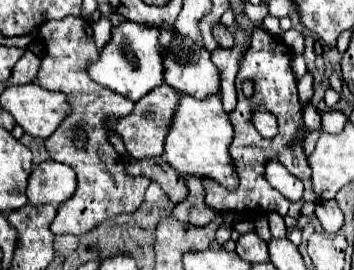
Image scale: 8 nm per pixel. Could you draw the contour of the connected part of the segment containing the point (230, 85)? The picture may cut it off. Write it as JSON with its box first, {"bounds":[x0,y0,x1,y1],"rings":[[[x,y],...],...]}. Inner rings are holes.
{"bounds":[211,28,249,112],"rings":[[[237,28],[235,34],[235,44],[233,48],[215,48],[211,52],[211,60],[213,64],[217,66],[219,70],[219,78],[221,78],[221,102],[223,102],[223,110],[225,112],[231,112],[235,108],[235,76],[237,76],[237,70],[239,70],[239,62],[245,54],[245,48],[247,48],[247,40],[249,40],[249,32],[245,28]]]}

